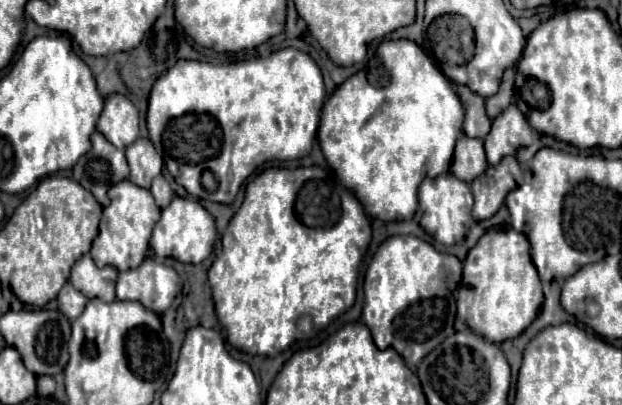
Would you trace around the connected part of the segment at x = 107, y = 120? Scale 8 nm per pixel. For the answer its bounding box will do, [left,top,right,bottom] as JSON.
[97,95,139,149]

